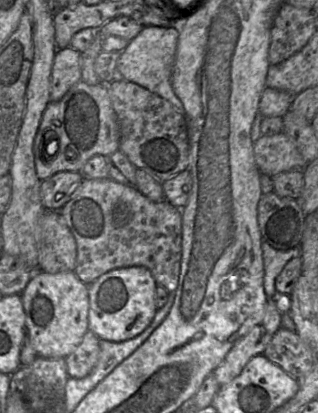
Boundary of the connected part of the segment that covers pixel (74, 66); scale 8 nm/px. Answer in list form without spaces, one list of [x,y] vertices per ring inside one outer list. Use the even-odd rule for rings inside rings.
[[[71,46],[56,51],[50,84],[50,102],[58,102],[72,86],[81,81],[81,53]]]

